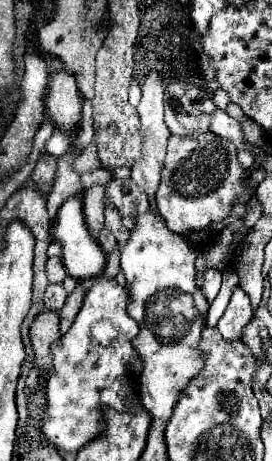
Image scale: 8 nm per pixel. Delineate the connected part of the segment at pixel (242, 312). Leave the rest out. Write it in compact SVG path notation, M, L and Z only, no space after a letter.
M238 286L238 288L234 290L234 294L232 294L232 300L230 300L230 304L228 304L228 310L224 312L224 316L222 316L220 322L218 322L218 330L220 330L220 334L222 334L226 340L230 340L230 342L240 340L244 326L246 326L252 318L254 318L254 312L252 312L252 308L250 308L250 298L248 298L248 294Z

